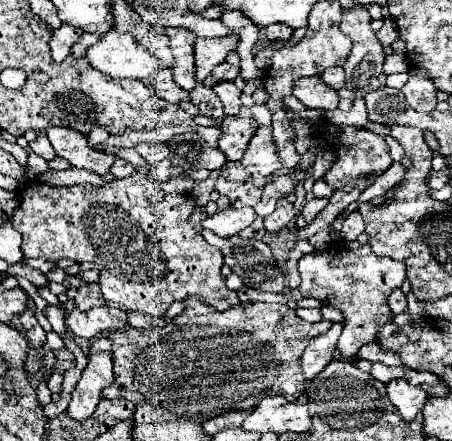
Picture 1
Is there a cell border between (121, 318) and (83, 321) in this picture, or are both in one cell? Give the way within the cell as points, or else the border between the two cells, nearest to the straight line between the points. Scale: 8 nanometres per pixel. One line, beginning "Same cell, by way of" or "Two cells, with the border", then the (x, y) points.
Same cell, by way of (103, 325)

